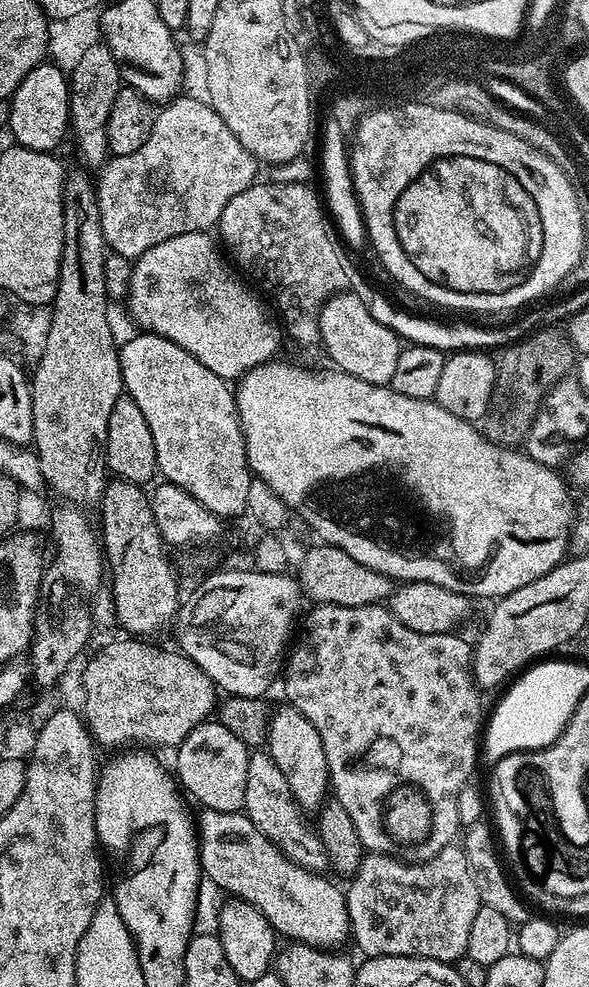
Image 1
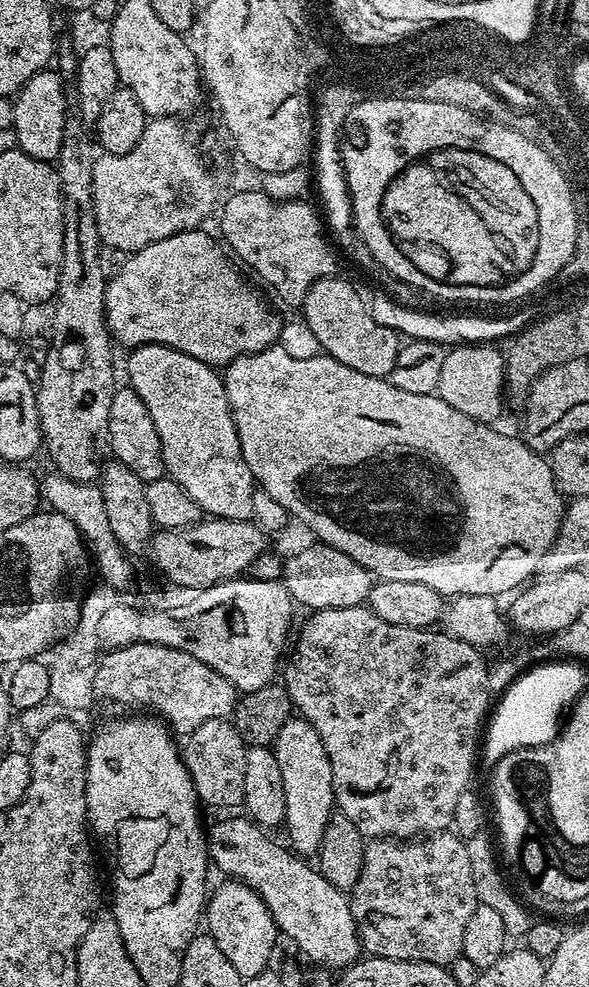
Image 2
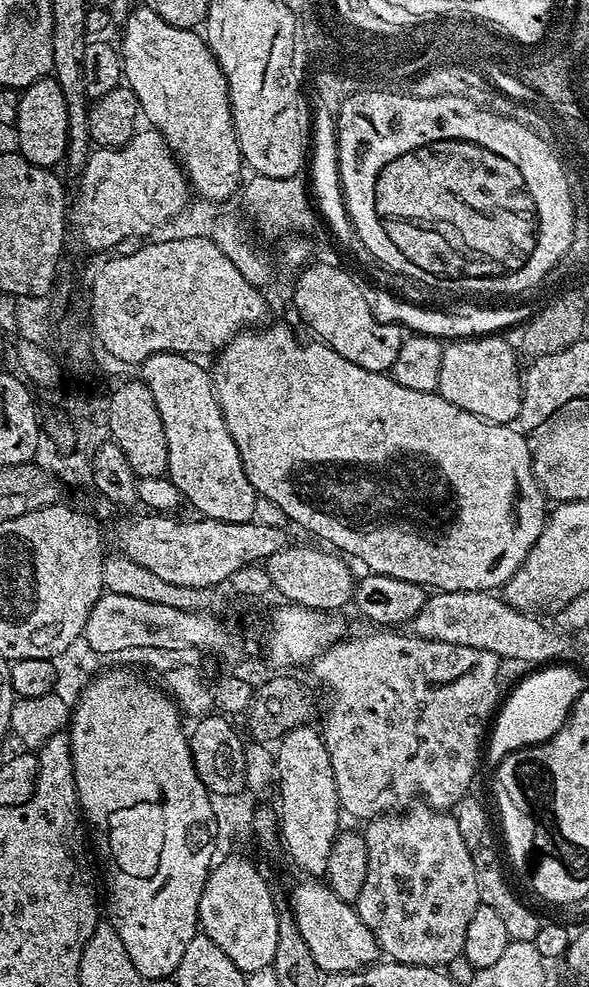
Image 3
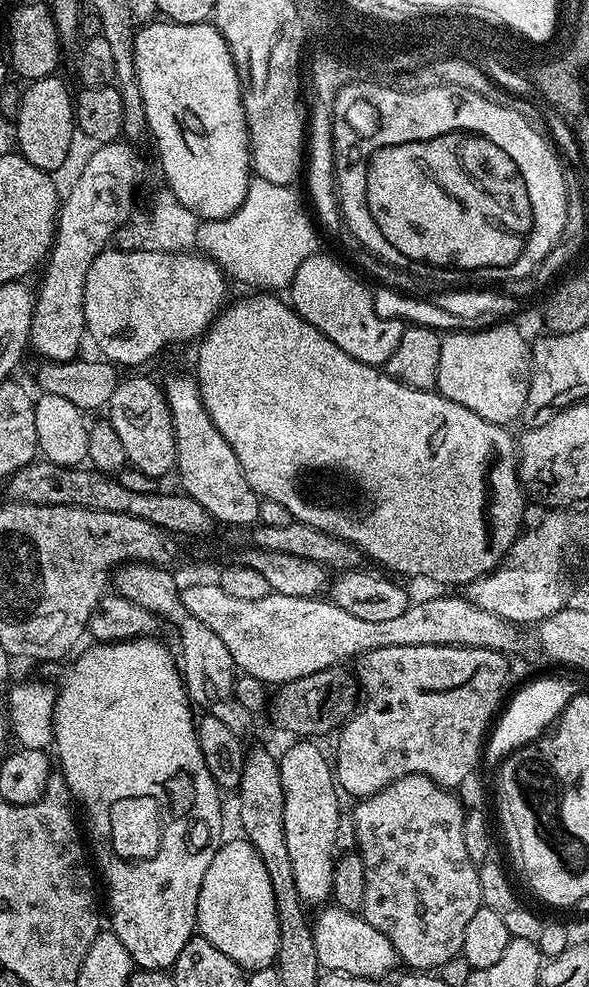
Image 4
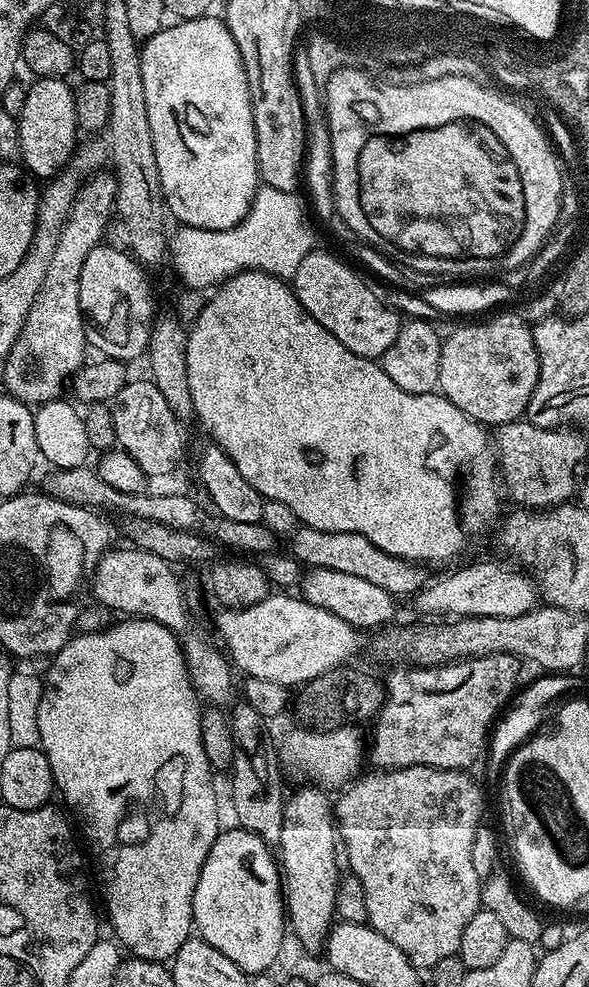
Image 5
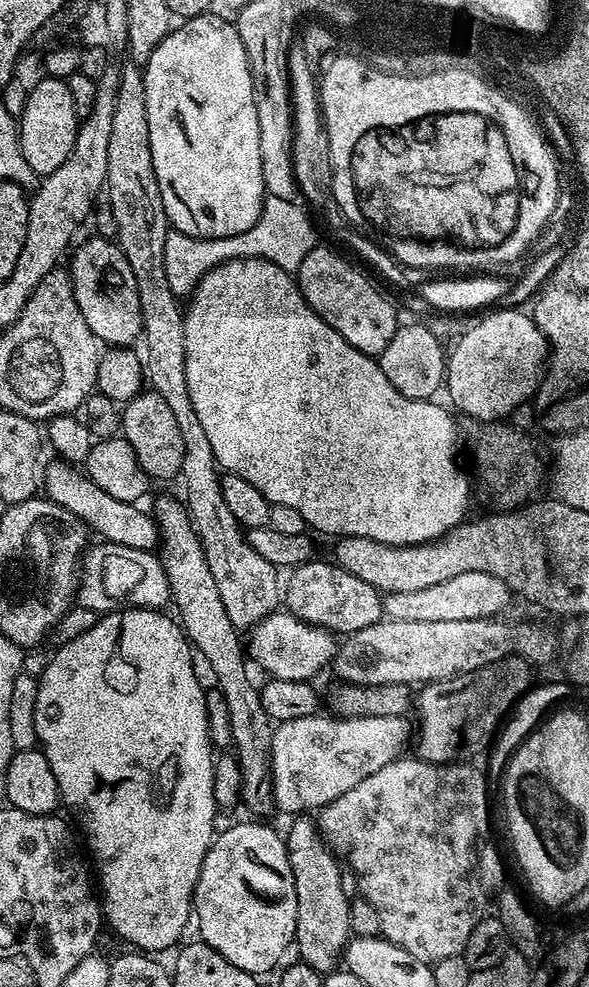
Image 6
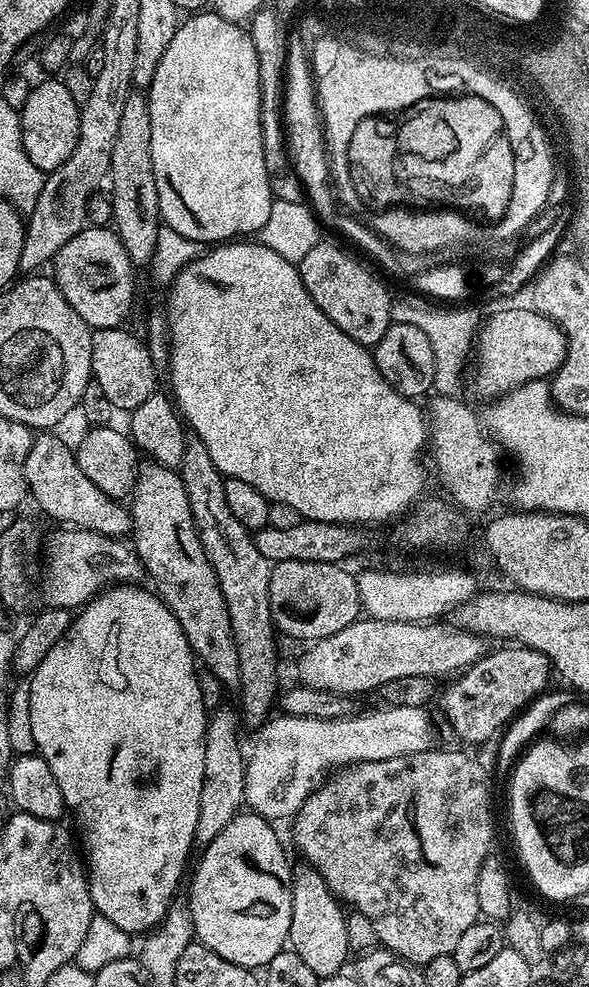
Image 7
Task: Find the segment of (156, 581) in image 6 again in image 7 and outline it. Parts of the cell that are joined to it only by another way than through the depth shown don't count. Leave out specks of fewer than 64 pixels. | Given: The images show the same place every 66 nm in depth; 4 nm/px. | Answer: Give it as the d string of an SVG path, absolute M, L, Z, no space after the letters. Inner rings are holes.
M56 530L48 540L48 565L44 568L44 596L54 608L68 608L79 610L89 600L96 599L101 592L113 586L132 586L145 579L146 573L139 556L131 547L124 545L123 539L115 536L103 536L93 532L79 530Z

